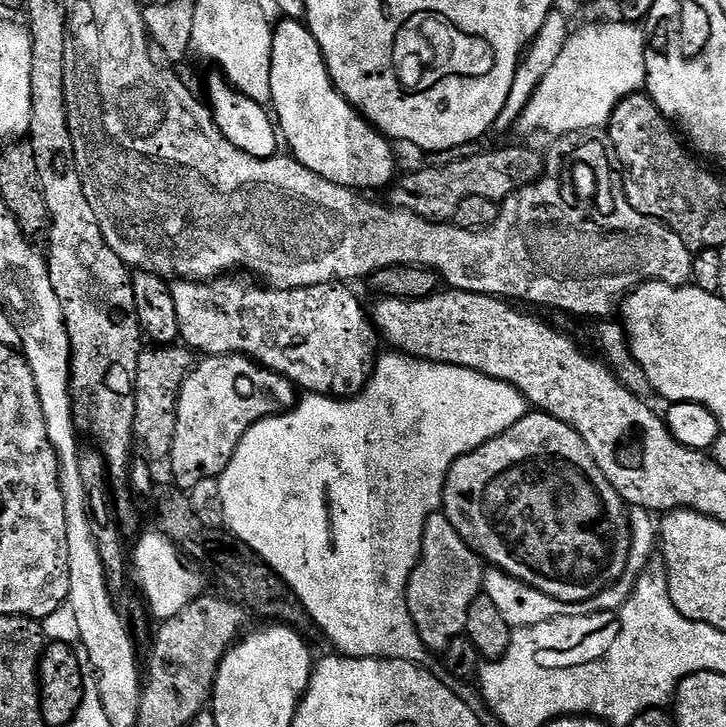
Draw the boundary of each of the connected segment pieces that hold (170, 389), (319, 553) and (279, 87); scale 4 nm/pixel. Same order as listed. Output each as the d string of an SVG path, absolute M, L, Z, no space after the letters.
M148 346L137 355L134 369L136 394L135 443L144 447L143 455L149 461L167 461L174 446L174 426L178 422L176 407L182 382L193 367L194 360L184 346Z
M388 350L385 356L383 353L377 359L376 371L368 379L363 392L351 398L308 394L291 410L281 412L278 416L267 416L265 420L260 420L250 426L250 430L246 430L238 450L234 450L234 458L230 458L226 470L218 478L227 531L246 542L250 550L260 555L288 583L290 590L294 590L307 610L313 625L324 631L325 638L336 647L333 649L339 655L352 656L355 660L401 660L427 665L430 650L418 634L414 618L408 609L408 579L414 566L420 561L426 522L434 513L441 511L444 483L454 461L502 434L507 428L514 426L514 422L528 415L529 411L530 405L524 395L504 380L495 380L472 368L435 364L432 360L419 360L418 357L399 350Z
M281 19L272 34L272 65L270 66L271 111L278 121L278 132L287 151L306 170L314 170L326 182L334 182L343 188L368 190L364 188L387 189L397 179L398 156L387 136L376 131L355 108L349 104L328 73L322 50L303 19Z

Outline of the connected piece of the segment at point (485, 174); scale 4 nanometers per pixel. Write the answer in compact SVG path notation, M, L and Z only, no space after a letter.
M492 148L489 152L476 152L473 156L452 160L449 164L417 167L408 172L409 176L401 175L387 189L386 200L393 208L405 208L427 220L448 222L466 198L490 198L502 202L519 188L539 180L544 174L544 162L545 157L532 148Z

